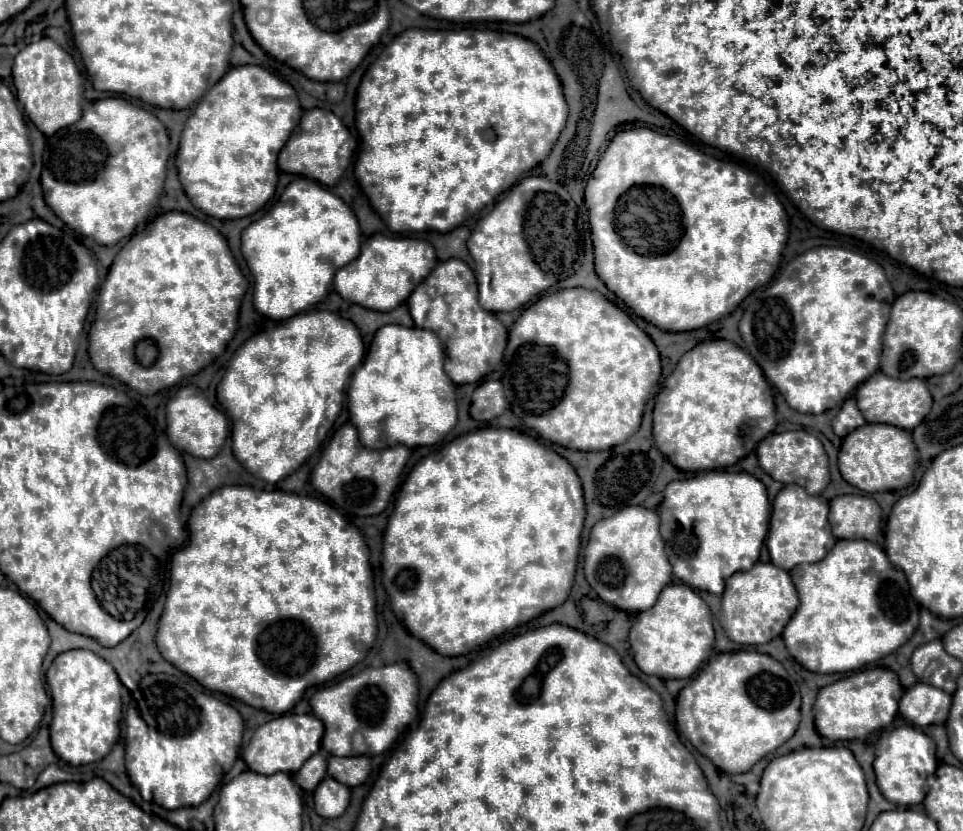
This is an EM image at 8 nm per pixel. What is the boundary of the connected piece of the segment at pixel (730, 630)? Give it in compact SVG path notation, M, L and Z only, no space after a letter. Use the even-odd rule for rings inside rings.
M758 561L751 570L735 572L735 576L727 580L719 622L733 642L765 644L781 636L783 628L795 614L797 606L799 606L799 598L789 572L777 568L771 562Z

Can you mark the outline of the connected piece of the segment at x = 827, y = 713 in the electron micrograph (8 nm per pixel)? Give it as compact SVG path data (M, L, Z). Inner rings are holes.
M865 668L849 674L819 690L815 700L815 726L817 732L829 740L855 740L865 738L873 730L885 728L893 722L897 714L899 700L903 696L903 686L899 678L889 668Z

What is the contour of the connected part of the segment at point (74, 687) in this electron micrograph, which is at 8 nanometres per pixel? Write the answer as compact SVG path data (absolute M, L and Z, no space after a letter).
M87 650L59 654L47 670L47 686L53 698L51 746L71 766L83 766L105 758L119 738L121 682L113 666Z

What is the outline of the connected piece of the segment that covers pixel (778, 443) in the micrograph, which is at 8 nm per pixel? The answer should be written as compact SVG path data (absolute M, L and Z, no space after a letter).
M805 430L769 434L759 442L757 458L759 458L759 466L777 482L799 484L801 488L807 488L807 492L811 494L821 494L829 484L829 462L823 444Z

